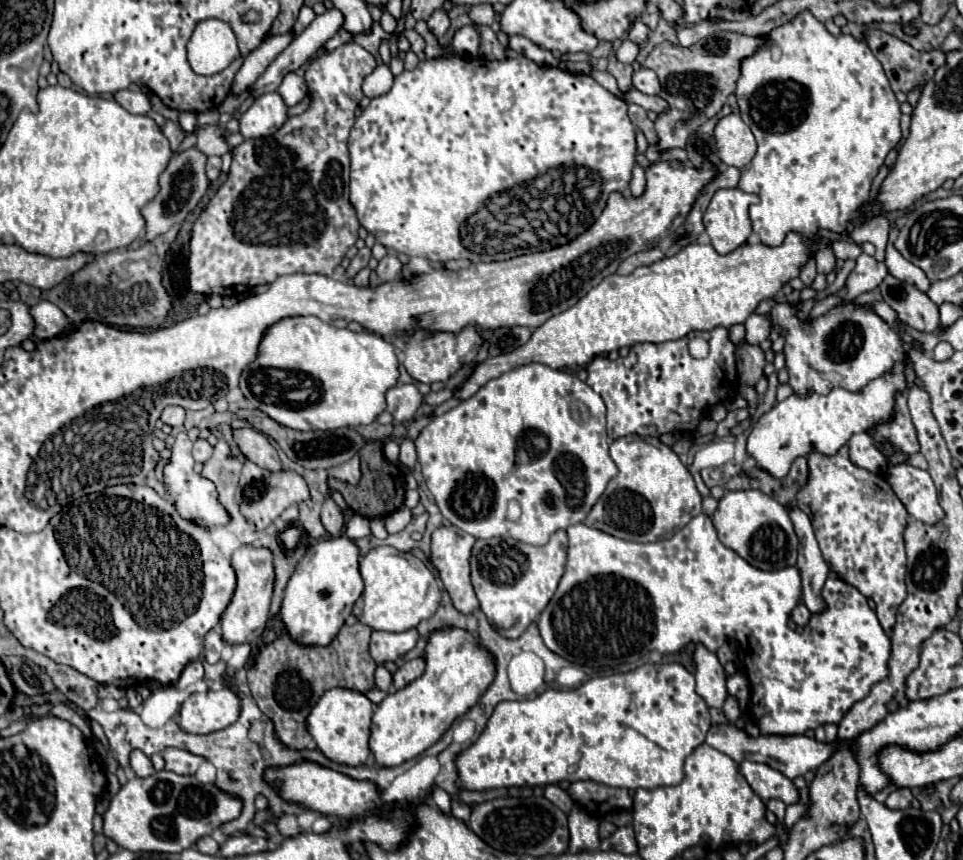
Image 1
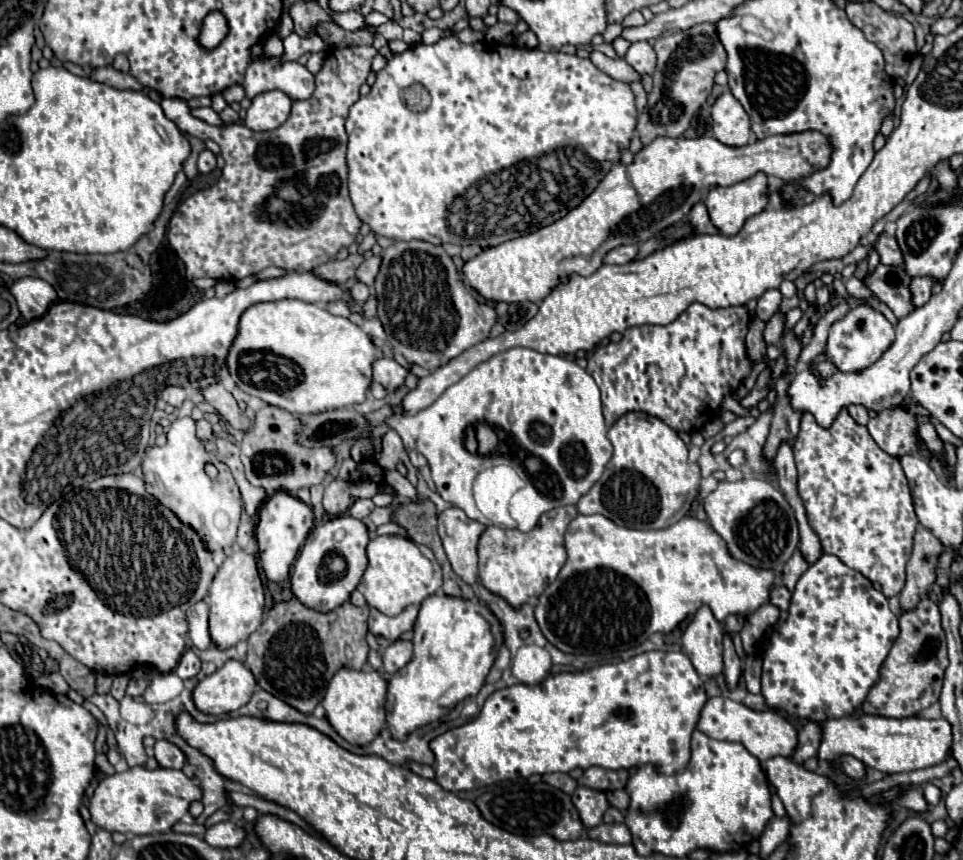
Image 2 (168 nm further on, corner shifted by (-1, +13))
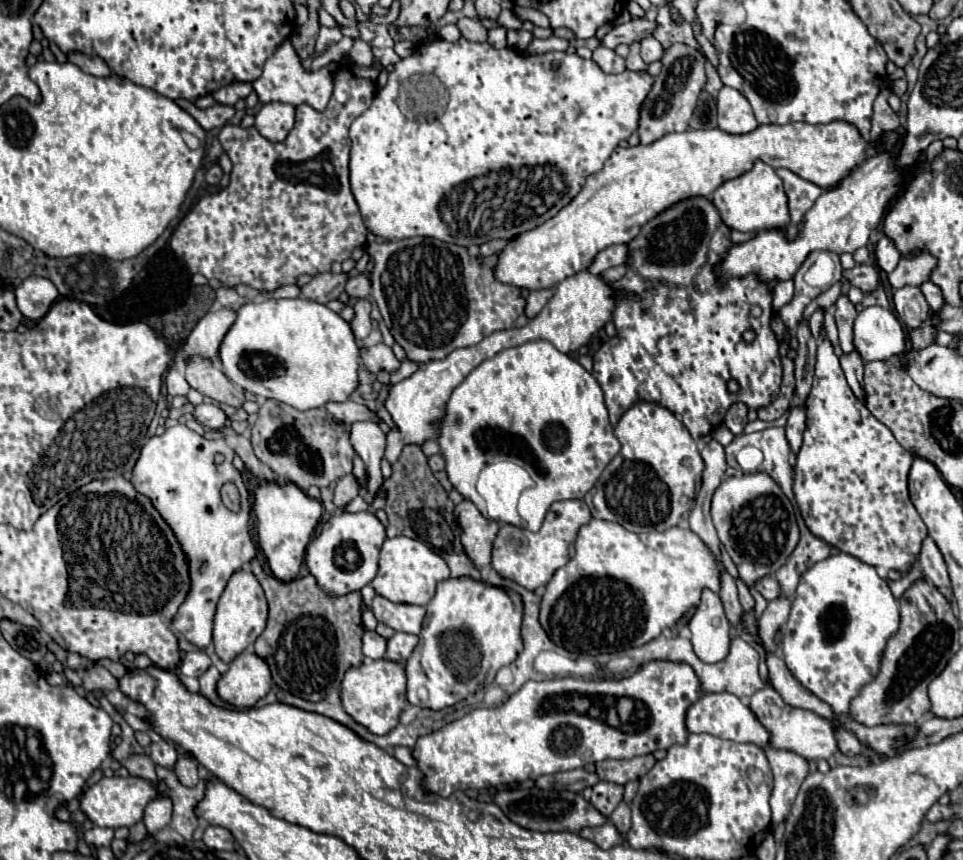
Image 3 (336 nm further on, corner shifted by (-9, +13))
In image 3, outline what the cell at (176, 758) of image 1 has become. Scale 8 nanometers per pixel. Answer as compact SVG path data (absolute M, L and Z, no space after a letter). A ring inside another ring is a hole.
M158 738L158 740L154 740L154 742L150 744L150 758L152 758L158 766L174 768L176 756L178 756L178 754L176 754L176 748L174 748L170 742L162 740L162 738Z

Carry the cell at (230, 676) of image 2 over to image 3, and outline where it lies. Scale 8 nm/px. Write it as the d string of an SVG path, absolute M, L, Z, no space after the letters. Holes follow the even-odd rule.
M242 652L236 656L226 674L218 680L218 694L222 700L238 708L254 706L272 686L270 668L258 654Z

